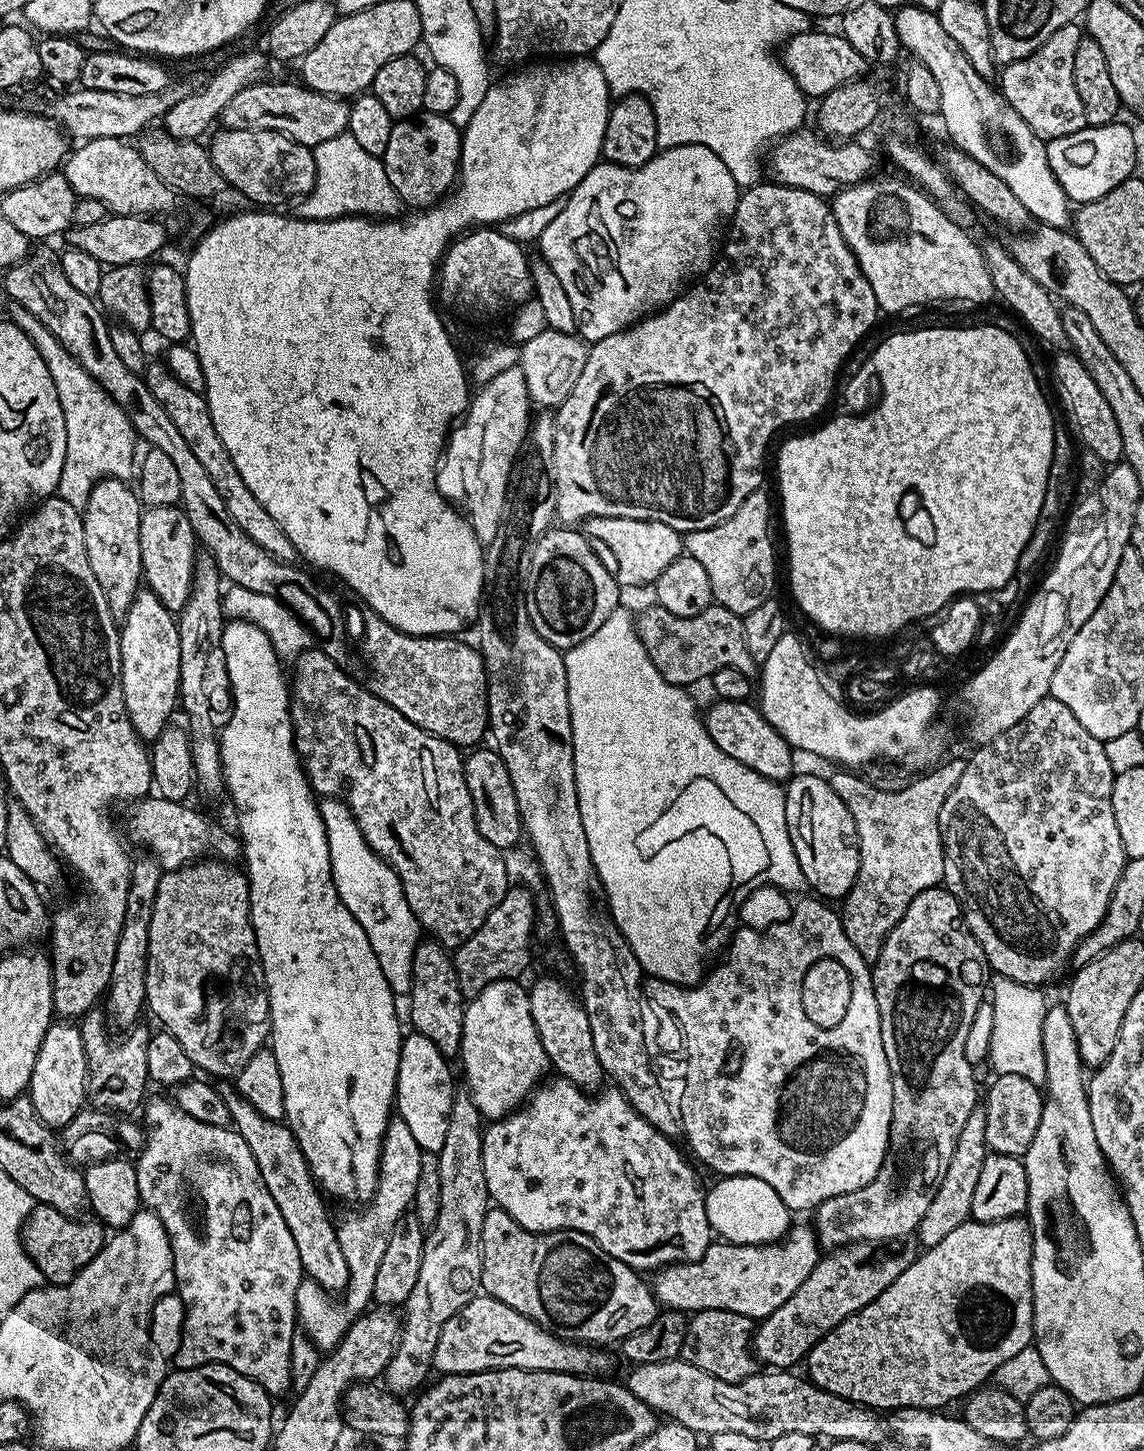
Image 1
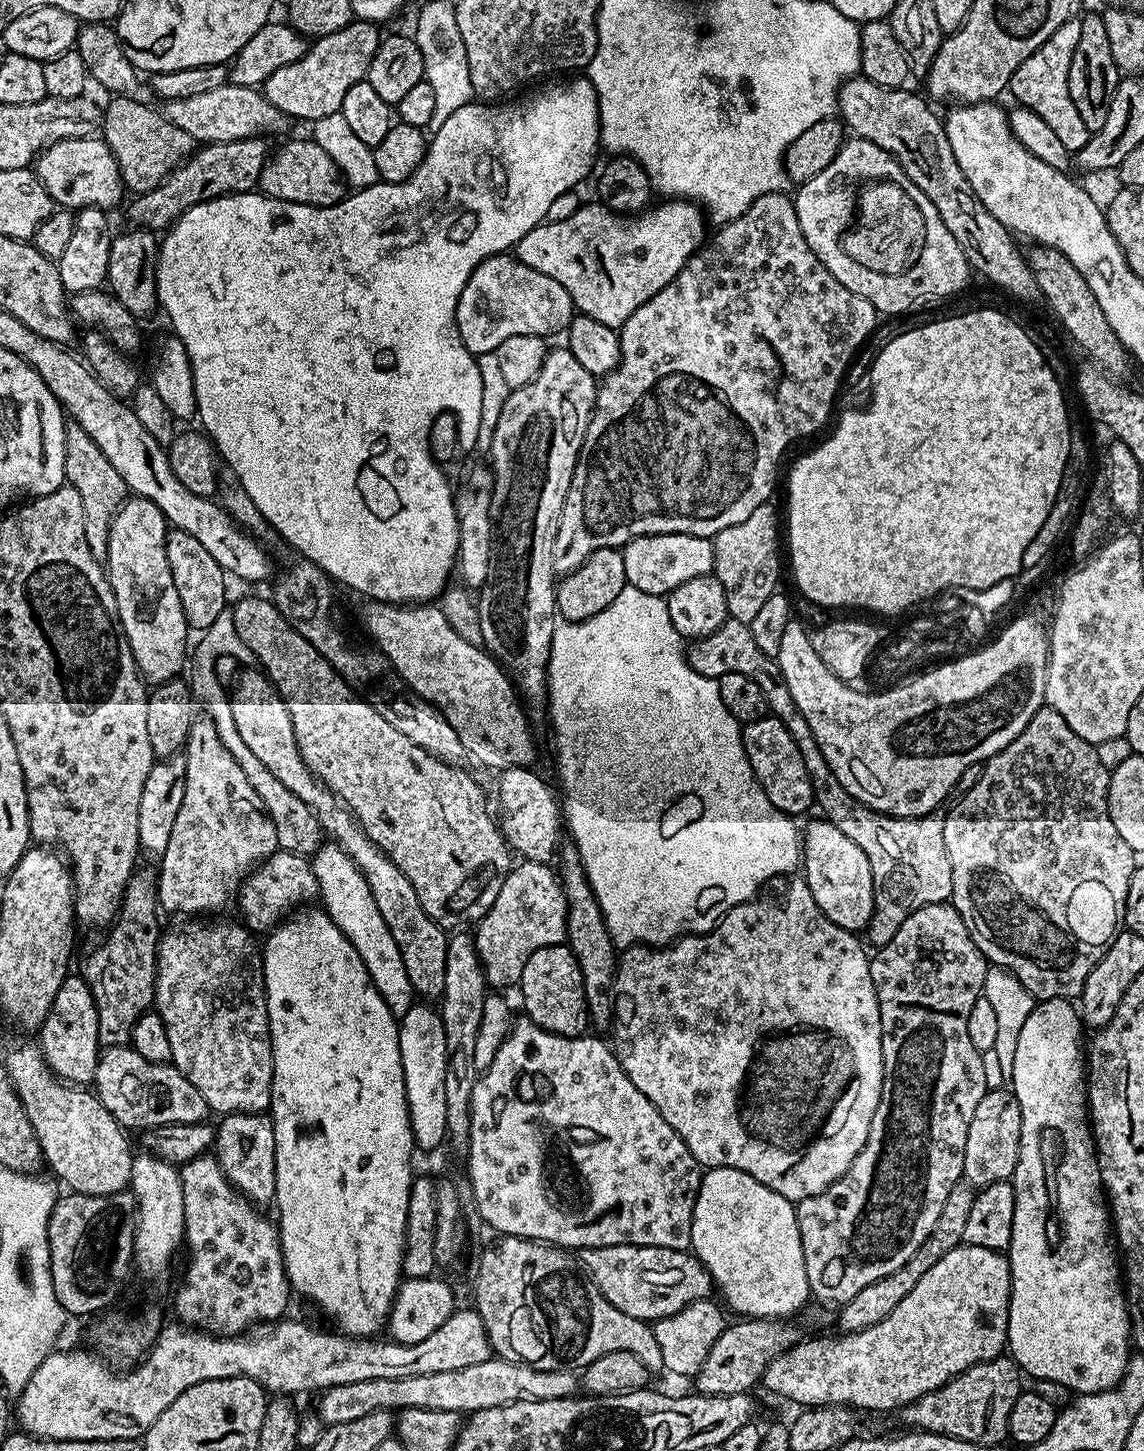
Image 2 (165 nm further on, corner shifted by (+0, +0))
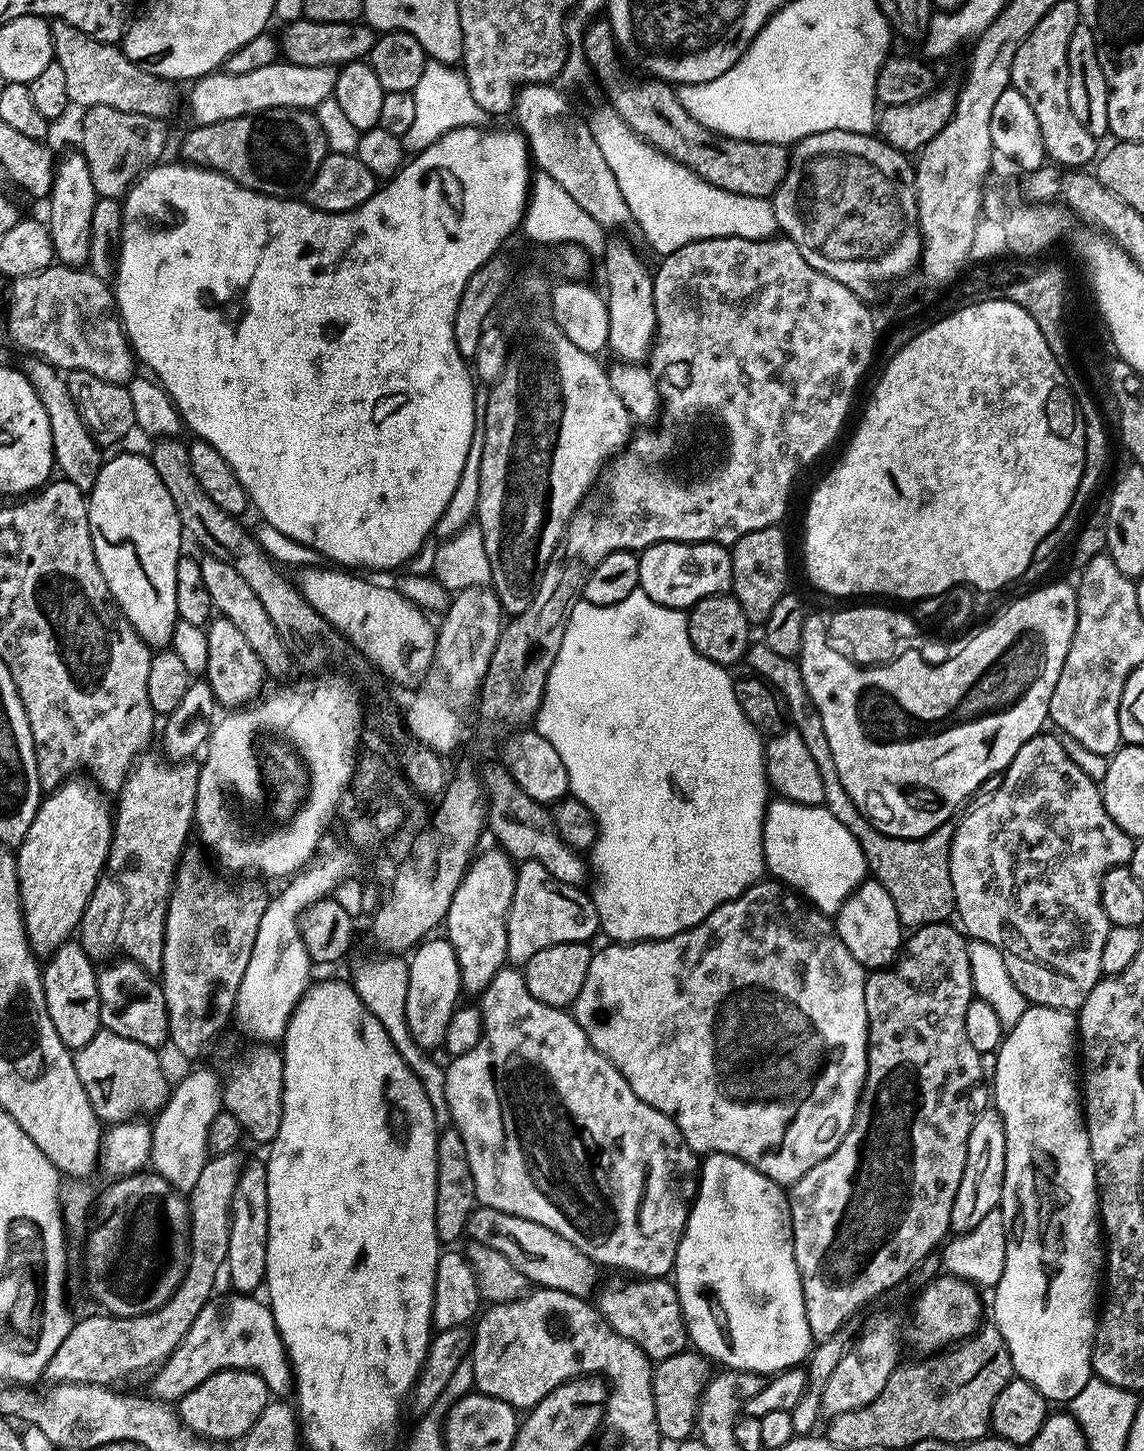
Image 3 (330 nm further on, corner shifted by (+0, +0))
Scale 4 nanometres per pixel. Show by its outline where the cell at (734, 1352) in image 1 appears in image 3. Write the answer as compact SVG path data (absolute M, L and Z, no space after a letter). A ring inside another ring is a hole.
M632 1278L629 1284L620 1284L617 1288L601 1287L598 1292L598 1307L604 1321L622 1338L630 1338L634 1346L638 1346L648 1355L649 1360L659 1362L674 1354L685 1351L689 1347L688 1327L684 1325L684 1315L678 1302L676 1285L668 1278Z

